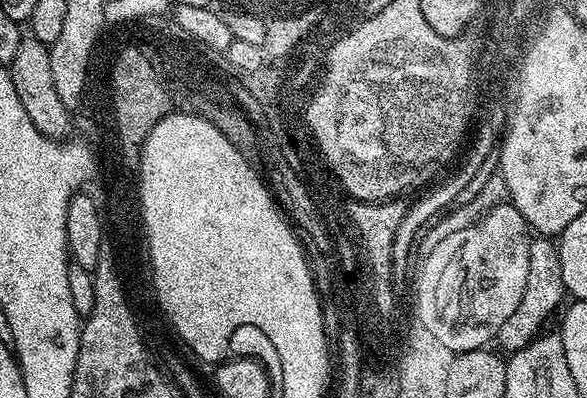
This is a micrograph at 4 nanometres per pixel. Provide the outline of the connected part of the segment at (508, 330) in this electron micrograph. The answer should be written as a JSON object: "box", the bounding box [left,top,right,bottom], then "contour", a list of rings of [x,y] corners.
{"box":[497,237,565,353],"contour":[[[551,237],[532,238],[529,245],[529,277],[525,277],[525,293],[521,293],[521,305],[517,305],[517,309],[513,309],[513,314],[509,316],[509,321],[501,325],[497,343],[500,343],[507,353],[529,346],[546,328],[543,326],[546,325],[547,318],[555,310],[556,312],[560,310],[559,302],[562,299],[565,299],[565,288],[561,277],[561,257],[556,240]]]}

